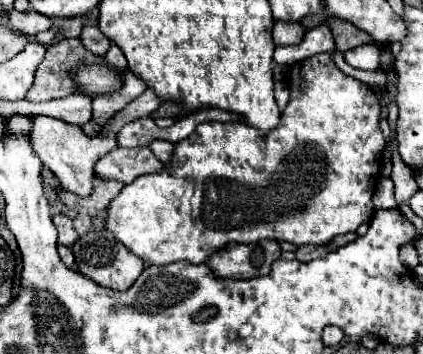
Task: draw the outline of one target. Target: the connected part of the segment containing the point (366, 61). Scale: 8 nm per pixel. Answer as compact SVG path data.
M362 44L358 48L350 48L344 52L344 60L352 68L360 70L380 70L380 54L382 48L378 44Z

